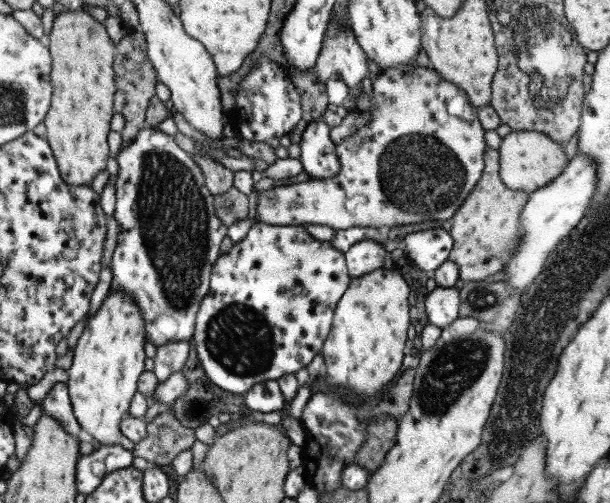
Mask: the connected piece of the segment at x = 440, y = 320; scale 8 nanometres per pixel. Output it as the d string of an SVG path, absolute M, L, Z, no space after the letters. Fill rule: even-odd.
M437 285L425 299L428 321L445 328L459 318L460 302L460 290L455 285L449 288Z

